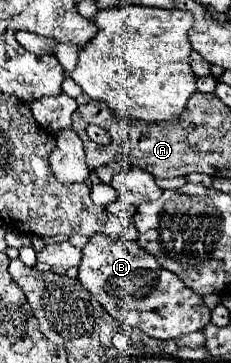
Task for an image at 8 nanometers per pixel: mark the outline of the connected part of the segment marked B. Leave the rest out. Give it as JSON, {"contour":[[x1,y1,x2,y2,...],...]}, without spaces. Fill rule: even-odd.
{"contour":[[101,233,91,237,83,247,79,281,109,315,155,339,175,339,199,331,211,319,211,311,203,299,193,293,193,289,185,287,175,273,161,269,157,259,151,253,145,253,135,241,109,239]]}

